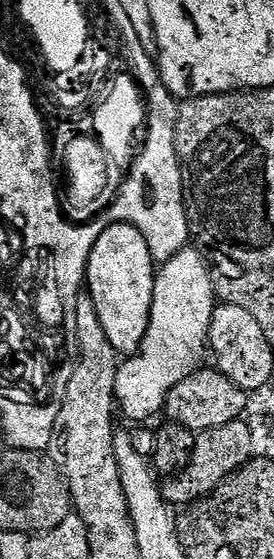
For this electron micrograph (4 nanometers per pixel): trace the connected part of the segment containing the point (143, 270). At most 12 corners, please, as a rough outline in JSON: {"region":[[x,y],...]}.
{"region":[[113,224],[89,255],[87,295],[122,357],[141,349],[157,268]]}

